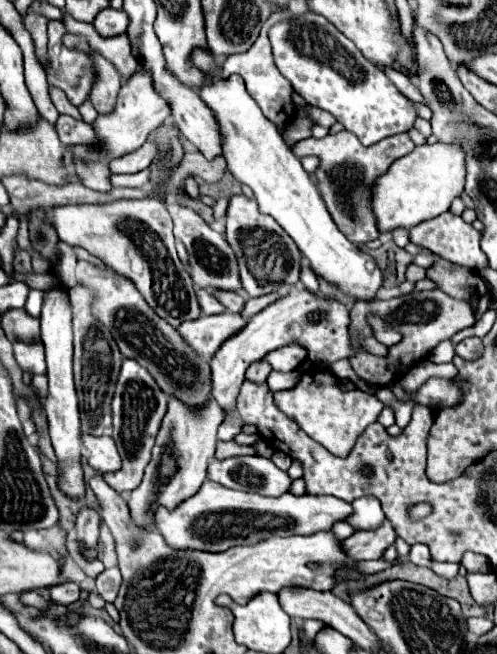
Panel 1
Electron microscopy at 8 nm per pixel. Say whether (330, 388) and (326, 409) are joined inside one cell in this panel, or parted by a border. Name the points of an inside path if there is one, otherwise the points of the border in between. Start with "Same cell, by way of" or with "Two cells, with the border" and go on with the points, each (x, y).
Same cell, by way of (328, 399)

